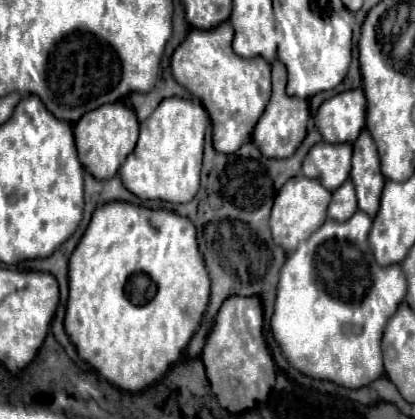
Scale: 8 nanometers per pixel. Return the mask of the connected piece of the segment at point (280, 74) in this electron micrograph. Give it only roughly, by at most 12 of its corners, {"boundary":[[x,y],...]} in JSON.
{"boundary":[[273,63],[273,95],[253,143],[265,157],[291,157],[307,133],[309,103],[285,93]]}

